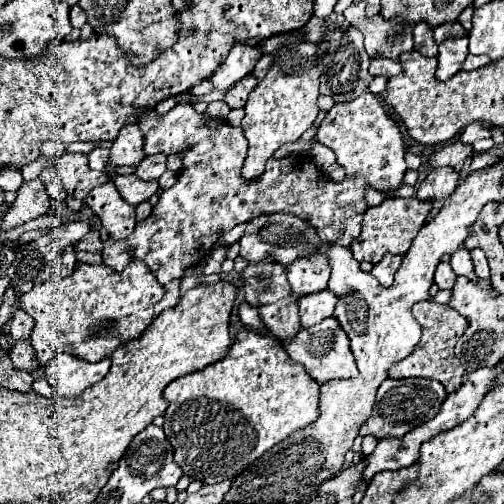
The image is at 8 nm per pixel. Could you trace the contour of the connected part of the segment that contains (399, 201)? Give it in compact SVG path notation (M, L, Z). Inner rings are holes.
M387 197L379 207L369 207L363 217L363 229L361 235L351 243L351 253L357 261L369 261L379 263L387 253L393 255L405 255L417 237L419 229L425 223L425 217L431 211L431 203L423 203L415 197L403 199L403 197Z

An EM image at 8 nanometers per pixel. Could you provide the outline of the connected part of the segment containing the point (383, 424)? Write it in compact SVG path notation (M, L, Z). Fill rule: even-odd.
M385 379L377 391L377 401L373 407L371 419L361 427L361 435L373 435L377 439L383 437L403 437L407 431L427 423L439 411L447 393L439 381L431 379Z

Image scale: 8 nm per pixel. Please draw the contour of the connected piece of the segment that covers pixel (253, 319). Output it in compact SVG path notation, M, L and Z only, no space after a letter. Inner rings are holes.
M243 301L243 303L237 307L237 313L239 313L241 321L243 321L247 327L251 327L251 329L257 329L257 327L263 325L263 321L261 321L257 309L251 307L247 301Z

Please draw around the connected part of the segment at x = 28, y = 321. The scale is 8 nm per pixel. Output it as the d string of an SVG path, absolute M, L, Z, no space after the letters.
M17 309L15 315L13 315L13 319L11 319L11 325L9 325L11 337L15 341L29 339L31 331L33 331L33 319L31 319L31 315L27 315L23 309Z

